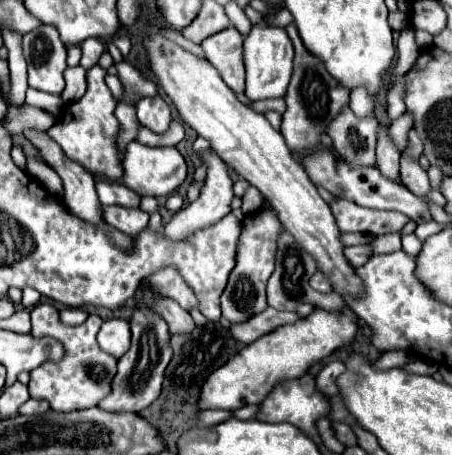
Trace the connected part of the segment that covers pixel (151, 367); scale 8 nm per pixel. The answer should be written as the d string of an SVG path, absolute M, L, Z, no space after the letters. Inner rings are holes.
M140 291L136 293L140 299L140 309L134 311L130 325L132 325L132 347L118 359L118 373L112 379L110 393L98 403L100 409L110 413L140 413L146 409L158 395L164 379L164 371L172 359L170 347L170 331L168 325L160 319L160 315L148 311L142 303Z

